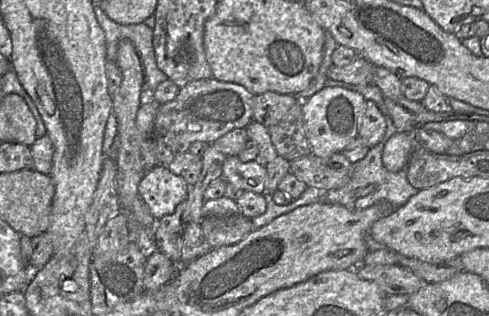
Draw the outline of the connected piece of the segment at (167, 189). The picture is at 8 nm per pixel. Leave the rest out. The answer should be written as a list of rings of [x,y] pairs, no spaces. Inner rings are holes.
[[[158,165],[145,173],[138,186],[138,194],[154,218],[159,220],[172,214],[177,205],[187,198],[189,187],[168,167]]]

